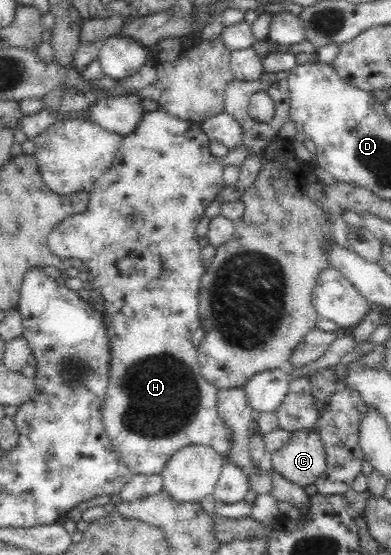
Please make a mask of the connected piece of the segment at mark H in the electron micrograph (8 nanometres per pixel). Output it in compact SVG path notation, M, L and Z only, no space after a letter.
M160 108L154 111L146 111L142 120L134 132L124 135L123 145L117 150L112 166L102 174L97 181L94 181L89 190L89 204L84 211L78 215L66 216L56 228L48 234L48 248L54 255L65 258L78 258L88 266L88 287L94 288L104 297L104 312L106 333L111 345L111 370L109 384L106 390L105 409L103 410L103 423L114 449L120 453L120 458L126 466L138 474L158 474L162 472L164 465L169 461L172 454L184 446L199 444L207 445L214 451L226 456L231 450L233 433L228 425L224 426L224 419L218 416L217 409L217 388L202 377L200 366L197 362L197 351L192 343L192 334L201 327L199 310L199 286L201 276L205 271L206 263L200 254L200 245L196 234L196 225L200 222L204 211L212 202L219 199L218 193L225 186L222 180L224 166L219 159L210 153L211 140L204 134L201 123L188 120L180 120L166 110Z

